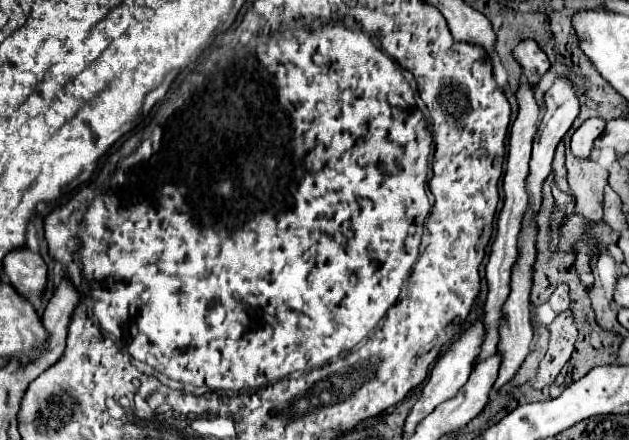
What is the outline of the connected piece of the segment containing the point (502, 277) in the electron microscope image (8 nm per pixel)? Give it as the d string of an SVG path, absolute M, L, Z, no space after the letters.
M521 82L521 88L517 92L517 100L519 100L519 114L517 120L513 122L511 128L511 138L509 138L509 156L507 156L507 172L503 178L503 190L505 190L505 204L501 208L499 214L499 222L497 222L497 236L493 242L493 250L487 262L487 284L489 284L489 294L487 294L487 304L485 304L485 326L487 326L487 336L481 348L481 354L477 358L485 360L487 356L497 352L497 342L499 342L499 320L501 320L501 306L509 296L509 280L511 280L511 266L515 264L515 258L519 256L517 250L517 242L519 242L519 232L521 232L521 220L523 214L529 208L529 194L527 194L527 174L529 174L529 158L531 158L531 144L539 126L539 106L533 98L531 88L527 86L527 82Z

